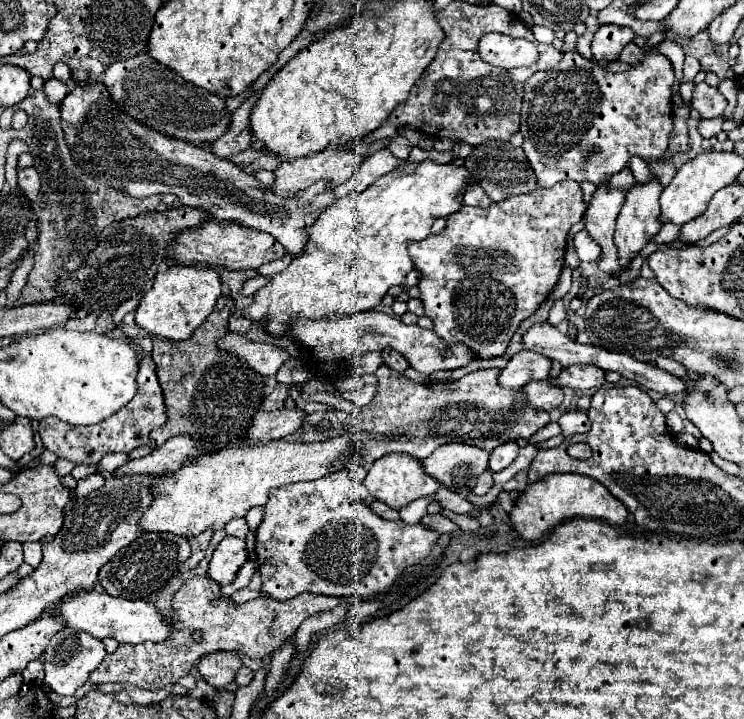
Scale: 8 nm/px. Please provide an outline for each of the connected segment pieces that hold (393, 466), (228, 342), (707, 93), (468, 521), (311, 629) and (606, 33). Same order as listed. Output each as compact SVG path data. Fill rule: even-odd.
M390 454L390 456L384 456L384 458L376 460L370 466L370 470L366 474L366 488L370 490L370 494L376 500L388 504L394 510L400 510L406 504L410 504L412 500L418 500L418 498L434 494L440 488L440 484L434 478L428 478L428 476L422 474L418 460L408 458L406 454L404 456L402 454Z
M228 332L222 342L218 342L220 348L230 350L236 356L242 356L254 372L260 376L276 376L278 368L288 360L288 354L276 346L270 344L258 344L258 342L248 342L244 340L244 334Z
M706 82L694 84L692 108L700 114L700 118L716 118L724 112L726 106L728 106L728 102L718 88L708 86Z
M440 510L440 514L446 516L446 518L450 518L450 520L454 520L454 524L456 524L462 532L474 532L474 530L480 528L478 520L472 518L470 514L468 514L468 516L466 516L466 514L464 514L464 516L458 516L458 514L452 514L452 512L448 512L448 510Z
M340 606L336 610L330 610L328 614L316 614L312 618L308 618L296 632L296 650L294 650L294 656L300 656L308 650L310 646L310 640L314 634L322 632L322 630L328 630L332 628L334 624L338 624L342 618L346 618L348 614L348 606Z
M604 24L594 34L592 40L592 54L596 60L616 60L622 52L622 48L632 42L634 32L624 26L616 24Z

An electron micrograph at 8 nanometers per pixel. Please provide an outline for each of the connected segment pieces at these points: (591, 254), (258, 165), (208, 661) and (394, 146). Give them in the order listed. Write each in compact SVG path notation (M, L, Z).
M582 230L574 236L574 248L582 262L592 262L592 260L600 258L600 246L590 238L590 234L586 230Z
M267 154L255 160L252 164L245 167L243 170L250 175L254 175L260 169L274 171L280 162L281 160L278 158L278 156Z
M214 652L198 662L198 670L202 678L212 684L214 688L224 688L226 684L234 682L236 672L242 668L242 660L236 652Z
M394 136L392 142L390 142L390 146L388 146L388 150L390 150L396 158L406 160L408 154L410 154L410 150L412 150L412 146L410 146L410 142L408 142L404 136Z

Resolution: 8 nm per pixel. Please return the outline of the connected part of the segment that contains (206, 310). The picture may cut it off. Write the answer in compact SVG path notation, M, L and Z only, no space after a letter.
M172 266L156 274L152 288L136 308L136 324L154 336L168 340L188 340L194 330L208 318L220 296L220 276L206 266Z

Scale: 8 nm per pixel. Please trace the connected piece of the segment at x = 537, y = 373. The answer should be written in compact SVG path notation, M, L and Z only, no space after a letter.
M532 350L516 352L508 366L500 372L500 386L520 390L532 380L546 380L552 368L552 360L544 354L536 354Z

